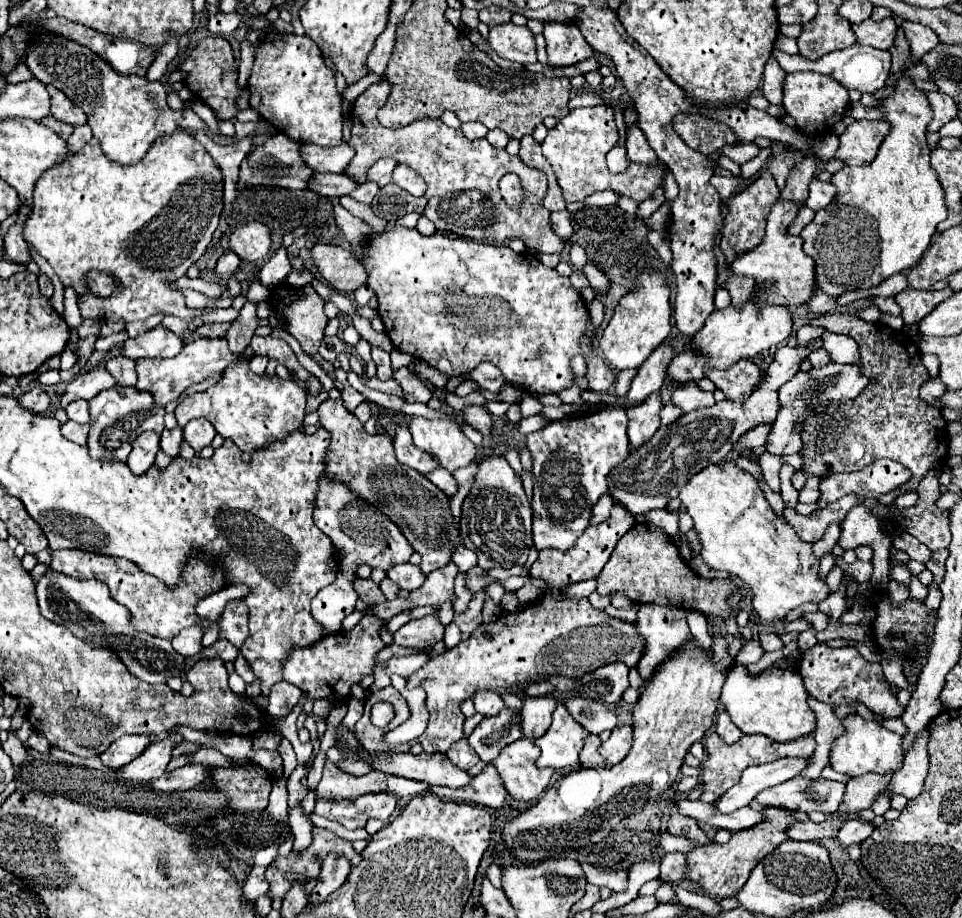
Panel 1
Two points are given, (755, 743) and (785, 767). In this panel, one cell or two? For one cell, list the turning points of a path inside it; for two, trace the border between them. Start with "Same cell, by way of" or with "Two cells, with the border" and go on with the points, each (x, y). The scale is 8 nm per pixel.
Two cells, with the border (713, 804), (732, 786), (740, 782), (742, 772), (750, 766), (767, 764), (772, 760), (780, 758), (807, 759)

